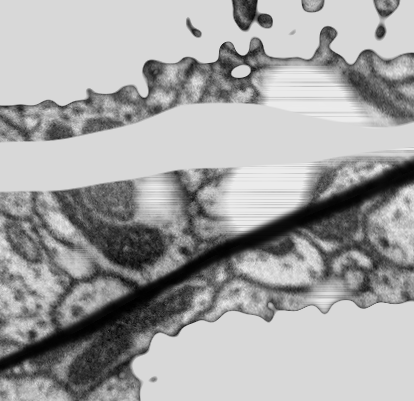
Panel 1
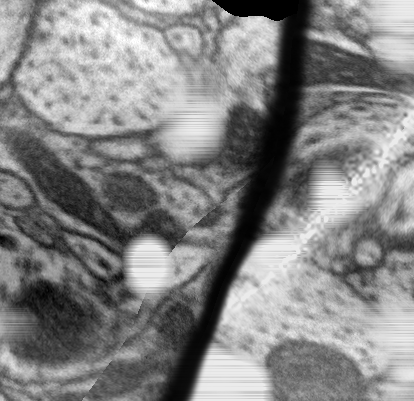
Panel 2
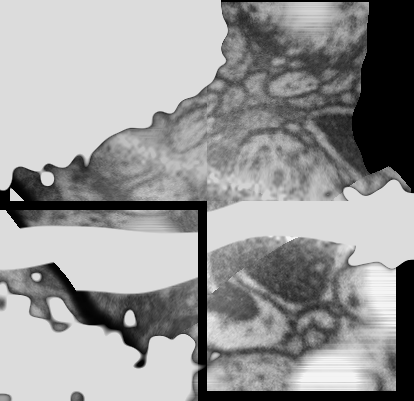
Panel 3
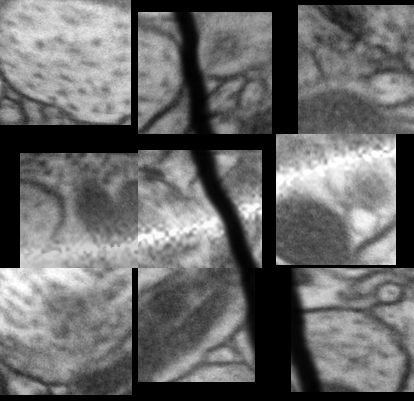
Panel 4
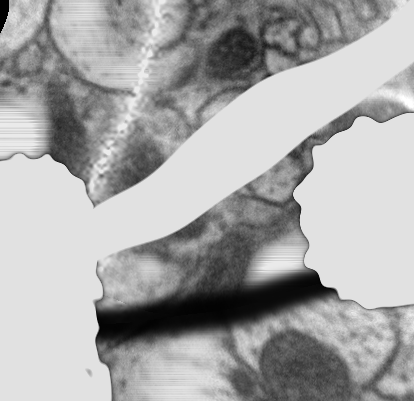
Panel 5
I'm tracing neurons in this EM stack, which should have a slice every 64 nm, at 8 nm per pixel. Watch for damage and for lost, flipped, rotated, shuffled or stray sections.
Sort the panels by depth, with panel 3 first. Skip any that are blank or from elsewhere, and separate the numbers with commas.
3, 1, 4, 5, 2

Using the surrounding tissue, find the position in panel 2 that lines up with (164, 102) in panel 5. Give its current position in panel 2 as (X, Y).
(185, 179)

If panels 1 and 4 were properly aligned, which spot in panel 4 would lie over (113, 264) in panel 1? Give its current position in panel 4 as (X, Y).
(145, 259)

